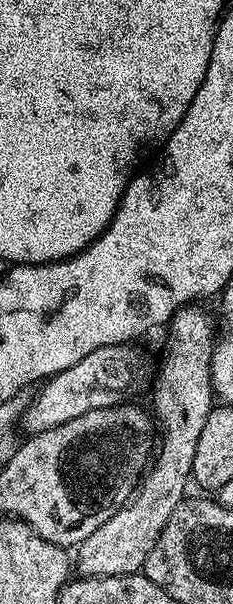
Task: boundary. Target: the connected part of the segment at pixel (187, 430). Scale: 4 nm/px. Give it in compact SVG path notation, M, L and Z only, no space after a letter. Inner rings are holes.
M187 305L185 307L178 308L170 317L168 324L168 330L170 332L166 335L166 348L162 351L162 364L158 367L158 377L154 381L154 407L152 406L152 415L158 423L162 426L162 444L157 444L156 447L156 459L158 455L158 464L151 466L147 470L146 474L142 477L142 482L139 483L137 492L133 499L129 503L123 505L119 511L116 512L112 517L108 517L108 521L104 521L104 525L100 525L100 529L96 529L96 533L92 533L82 544L77 548L76 554L76 567L78 567L83 576L87 575L132 575L141 572L146 566L146 559L152 553L152 549L158 544L158 538L160 533L164 533L164 525L168 525L168 517L172 517L172 513L182 504L183 499L187 498L188 491L186 491L186 479L188 483L188 476L192 469L192 461L196 457L196 441L200 437L200 429L204 429L204 421L210 416L210 412L214 410L216 406L216 396L214 393L214 387L210 384L210 366L212 365L212 353L214 352L214 345L216 342L216 329L212 327L210 321L210 315L205 311L205 306L202 305Z

